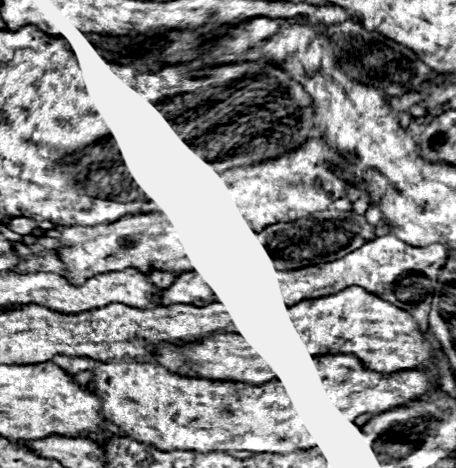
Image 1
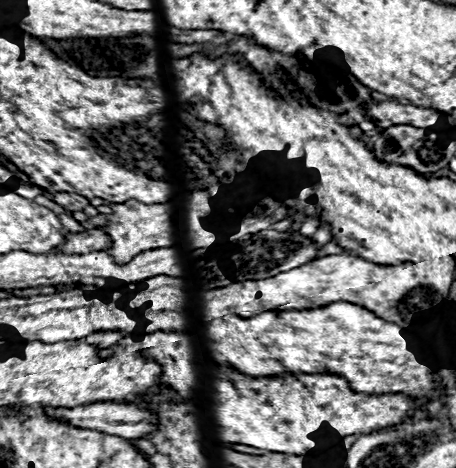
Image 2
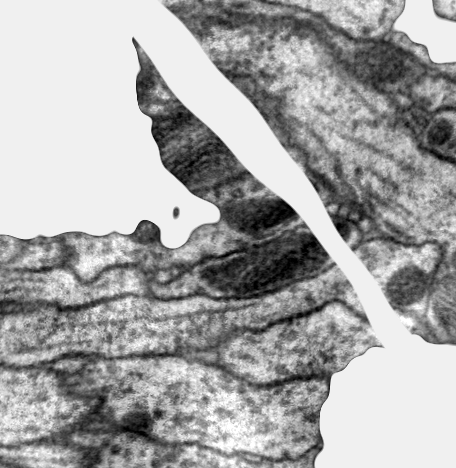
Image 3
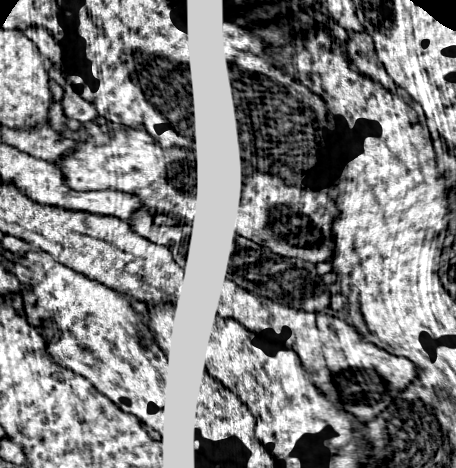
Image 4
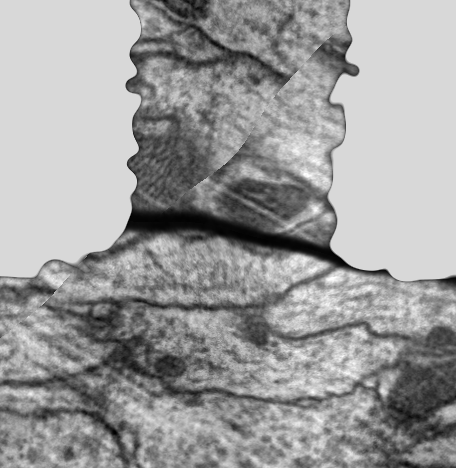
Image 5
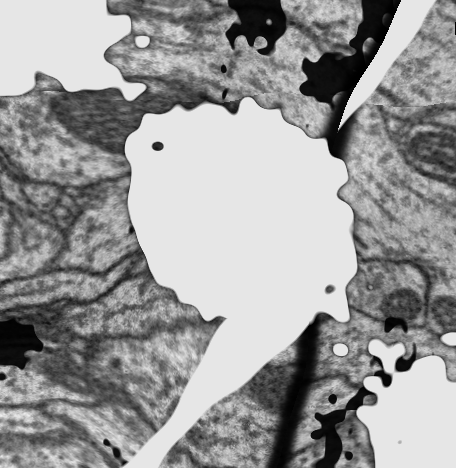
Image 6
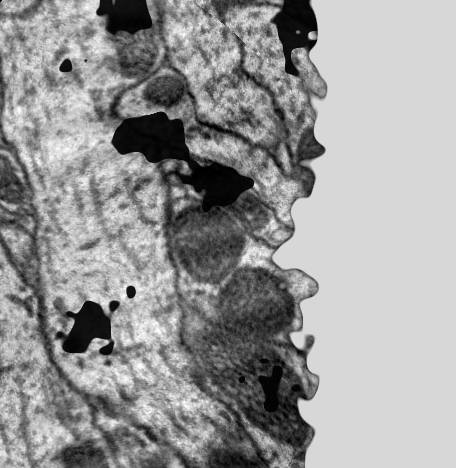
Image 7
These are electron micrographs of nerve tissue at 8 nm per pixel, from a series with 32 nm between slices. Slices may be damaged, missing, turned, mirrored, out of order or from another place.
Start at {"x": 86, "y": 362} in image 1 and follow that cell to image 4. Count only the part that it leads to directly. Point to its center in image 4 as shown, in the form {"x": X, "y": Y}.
{"x": 16, "y": 245}

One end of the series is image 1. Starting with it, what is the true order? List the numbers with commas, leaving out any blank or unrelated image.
1, 2, 3, 4, 5, 6, 7

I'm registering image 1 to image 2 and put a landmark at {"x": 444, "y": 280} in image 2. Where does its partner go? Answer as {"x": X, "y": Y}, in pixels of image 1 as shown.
{"x": 432, "y": 265}

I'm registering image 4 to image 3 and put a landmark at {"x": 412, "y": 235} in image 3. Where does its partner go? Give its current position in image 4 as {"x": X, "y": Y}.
{"x": 389, "y": 342}

